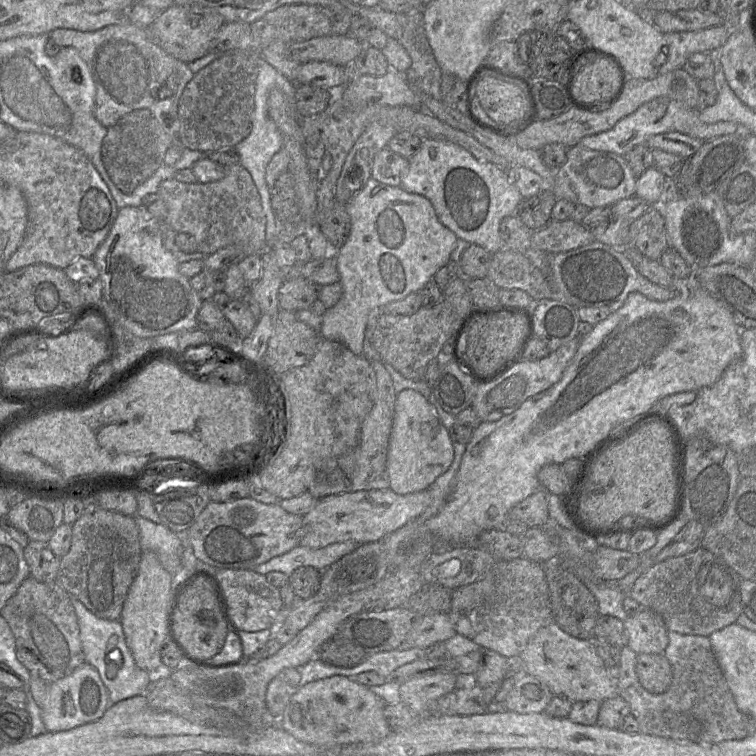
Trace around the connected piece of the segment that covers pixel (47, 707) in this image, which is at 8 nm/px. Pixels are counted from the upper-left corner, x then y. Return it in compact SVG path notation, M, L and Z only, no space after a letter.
M87 662L70 675L48 683L48 693L42 708L42 722L47 732L60 732L100 719L110 706L108 692L98 671Z

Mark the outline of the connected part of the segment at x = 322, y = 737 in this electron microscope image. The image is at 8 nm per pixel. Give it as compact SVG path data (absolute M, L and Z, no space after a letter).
M344 676L309 682L290 698L276 725L295 739L318 748L376 743L392 730L384 716L385 702L368 687Z

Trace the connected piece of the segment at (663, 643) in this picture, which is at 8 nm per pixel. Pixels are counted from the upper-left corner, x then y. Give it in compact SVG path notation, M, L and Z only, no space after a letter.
M649 608L628 615L624 621L627 647L635 653L663 654L668 645L668 629L662 618Z

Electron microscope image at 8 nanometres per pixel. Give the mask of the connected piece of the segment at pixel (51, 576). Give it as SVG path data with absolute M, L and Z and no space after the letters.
M30 540L23 554L30 568L30 576L40 582L55 580L61 557L53 553L48 542Z

